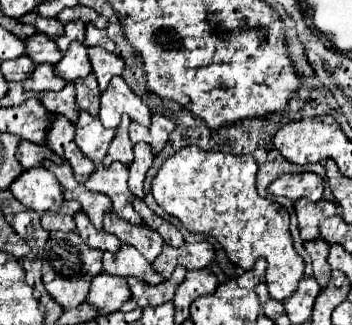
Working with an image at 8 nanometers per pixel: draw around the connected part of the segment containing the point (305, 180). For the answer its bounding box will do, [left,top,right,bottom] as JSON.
[268,172,324,200]

